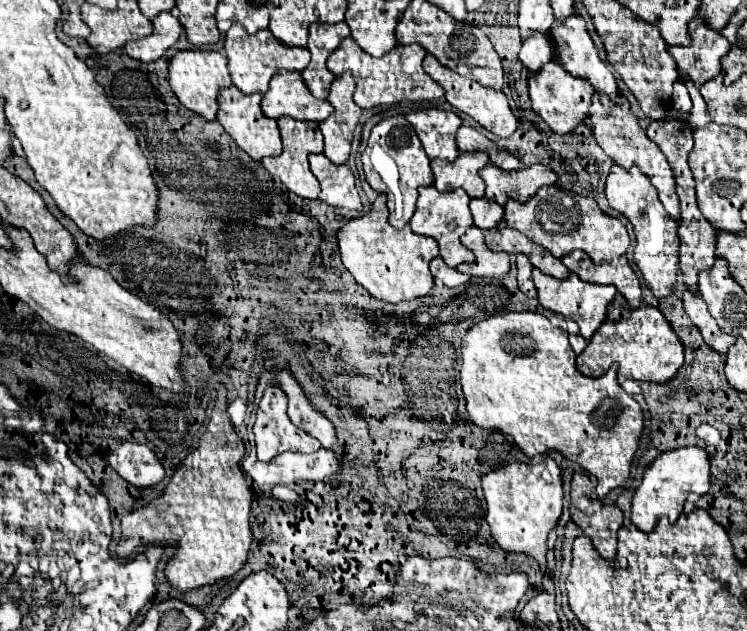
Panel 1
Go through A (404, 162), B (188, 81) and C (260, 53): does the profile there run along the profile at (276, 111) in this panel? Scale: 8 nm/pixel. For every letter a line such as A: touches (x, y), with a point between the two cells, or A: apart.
A: apart
B: apart
C: touches (276, 73)

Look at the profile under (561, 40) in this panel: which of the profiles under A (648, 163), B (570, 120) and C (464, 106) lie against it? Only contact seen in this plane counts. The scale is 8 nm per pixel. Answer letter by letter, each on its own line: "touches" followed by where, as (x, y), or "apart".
A: touches (601, 95)
B: touches (577, 75)
C: apart

